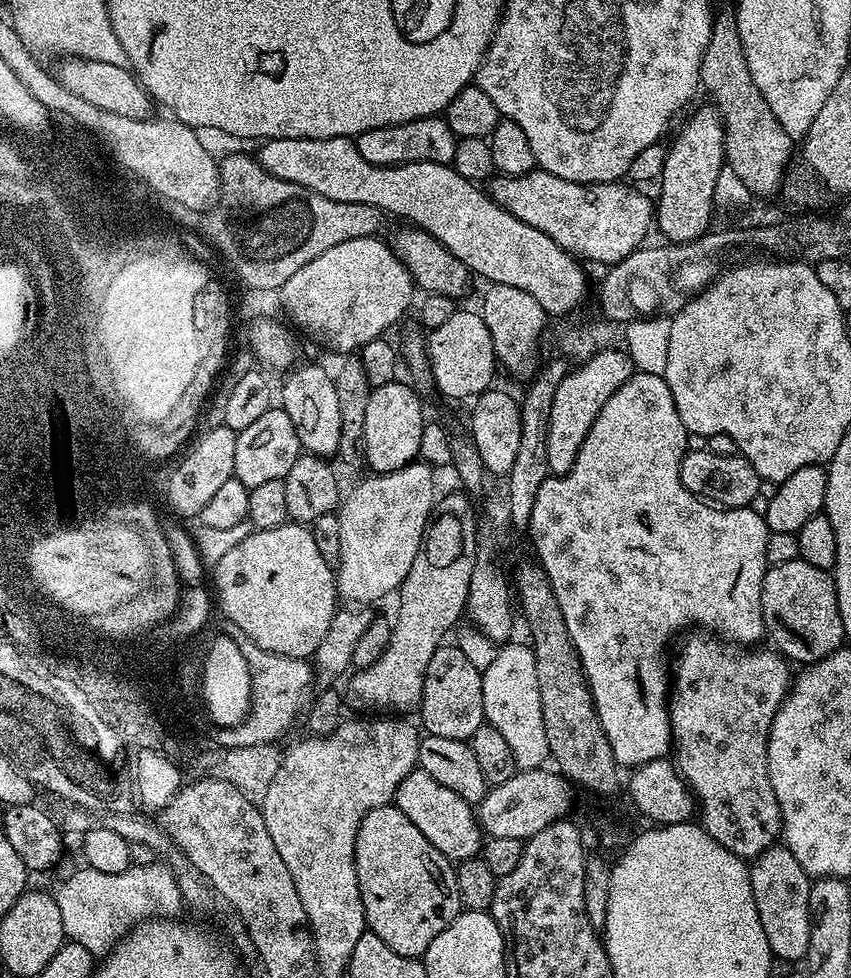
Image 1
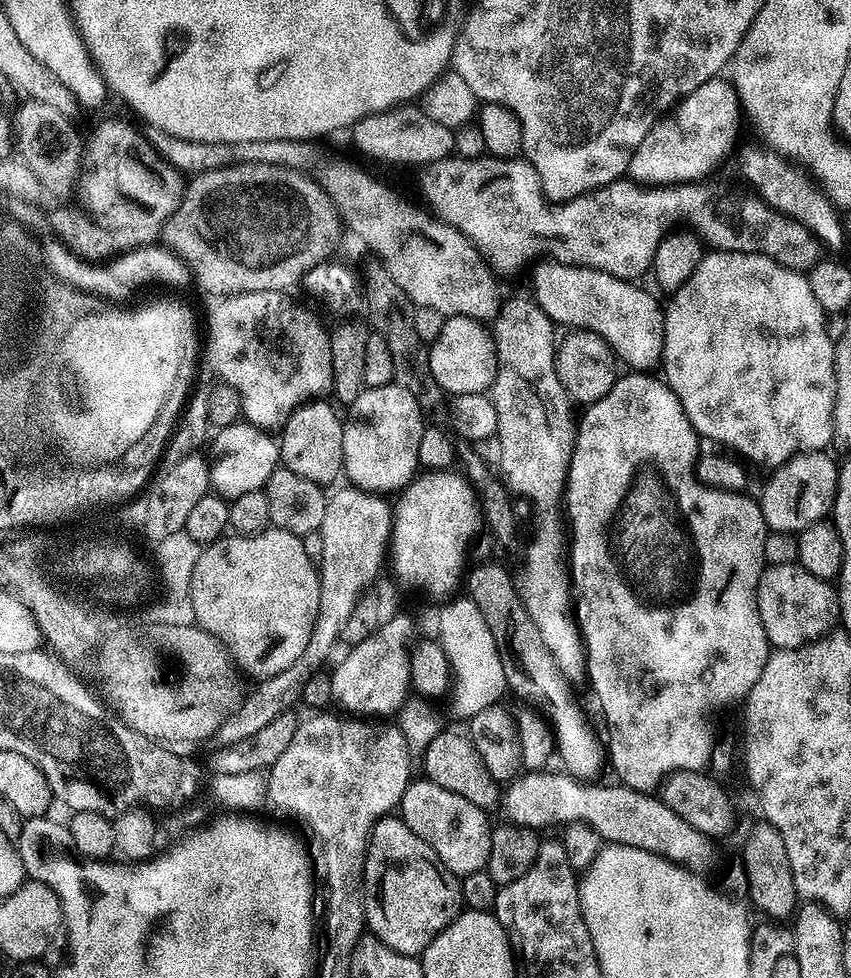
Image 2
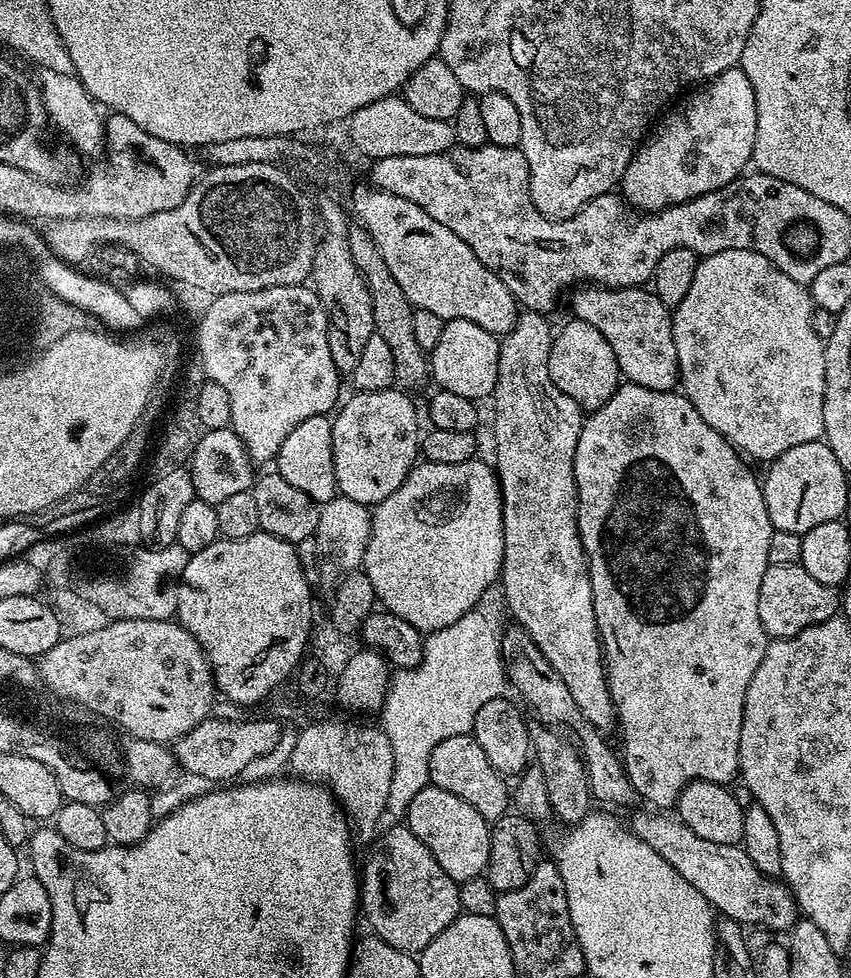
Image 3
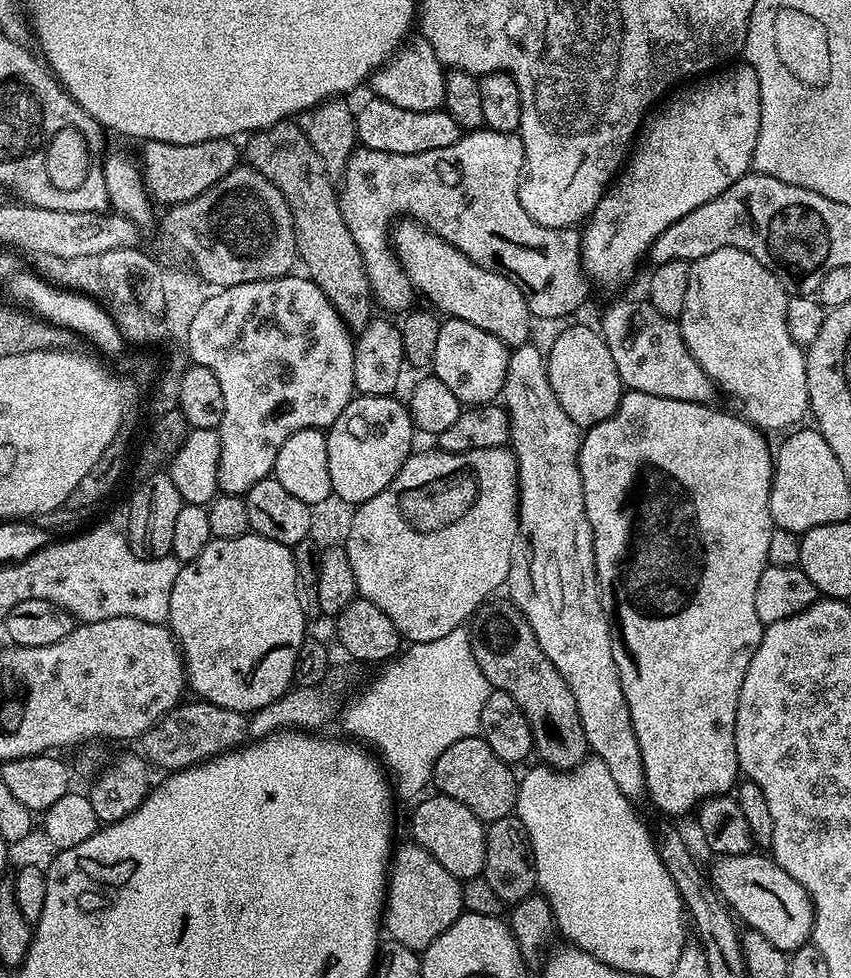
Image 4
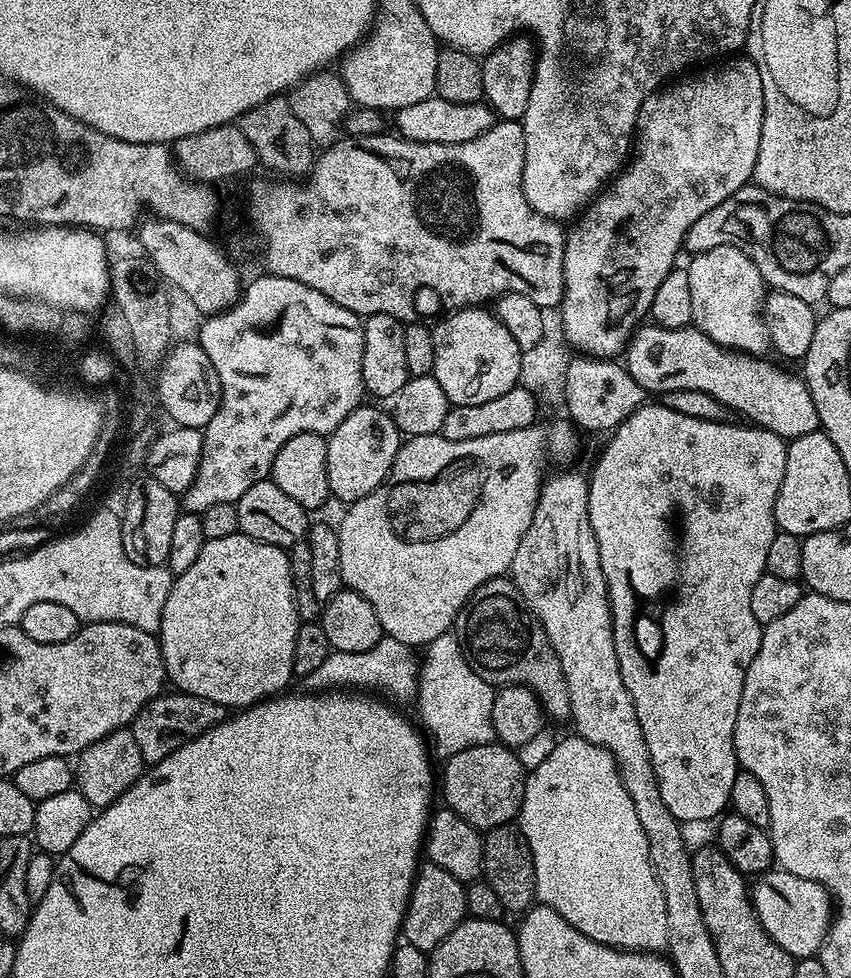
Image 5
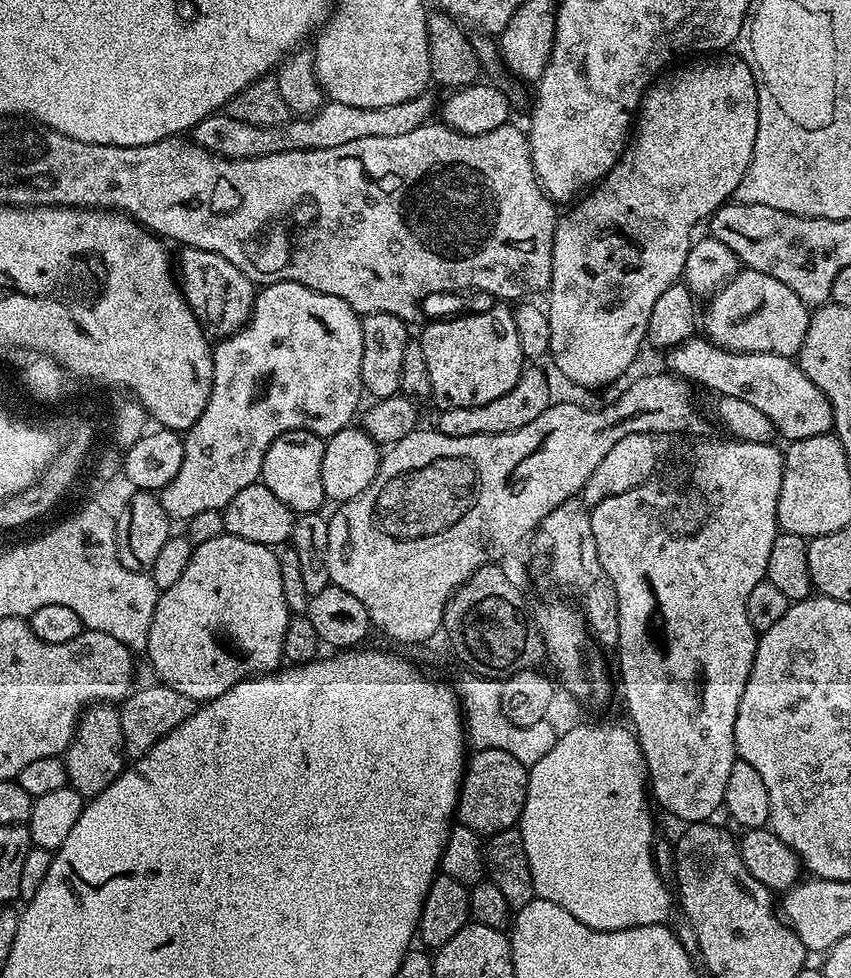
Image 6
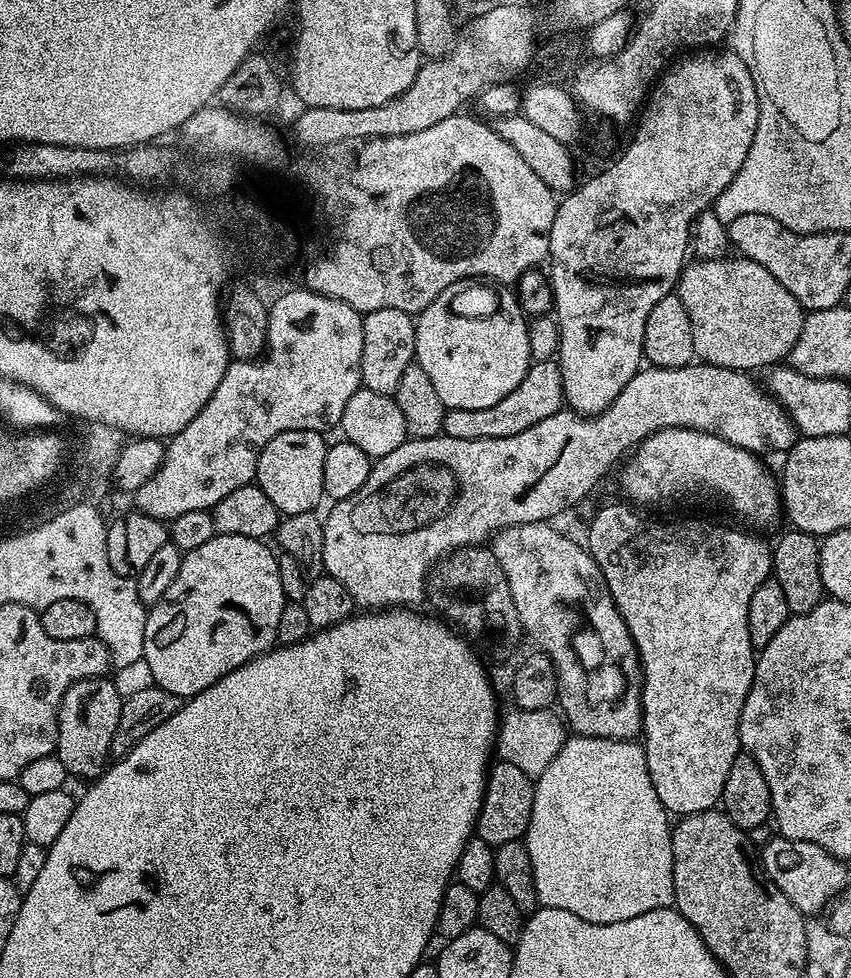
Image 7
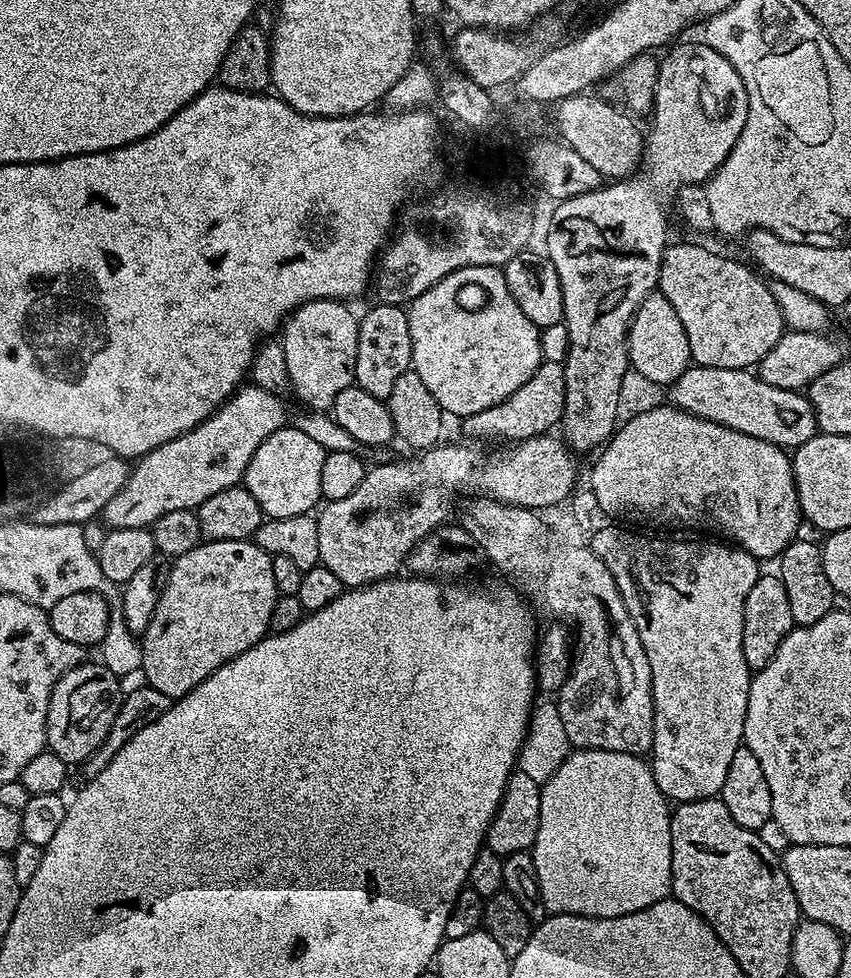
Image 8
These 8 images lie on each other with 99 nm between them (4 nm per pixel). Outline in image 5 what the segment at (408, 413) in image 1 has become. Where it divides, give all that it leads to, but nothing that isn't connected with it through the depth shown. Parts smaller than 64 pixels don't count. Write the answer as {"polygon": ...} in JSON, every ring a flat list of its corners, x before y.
{"polygon":[[355,408,327,437,328,491,345,505,366,498,379,484,388,479,388,471,394,466,394,458,402,443,402,433,396,421,380,408]]}

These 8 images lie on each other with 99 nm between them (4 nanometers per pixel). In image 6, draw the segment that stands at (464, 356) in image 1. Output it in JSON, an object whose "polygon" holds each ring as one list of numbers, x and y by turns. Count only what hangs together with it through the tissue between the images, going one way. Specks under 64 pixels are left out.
{"polygon":[[508,306,488,308,473,316,457,320,436,320,418,336,426,354,426,370,430,374,432,396,445,400,448,406,482,406,502,398,506,390,518,382,526,367,526,359,515,329,513,309]]}

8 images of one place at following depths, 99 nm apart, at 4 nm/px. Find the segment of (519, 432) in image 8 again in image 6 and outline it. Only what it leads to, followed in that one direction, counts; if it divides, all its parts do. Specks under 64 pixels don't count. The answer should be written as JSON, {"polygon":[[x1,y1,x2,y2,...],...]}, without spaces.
{"polygon":[[525,367,518,382,502,398,494,398,494,402,486,402,482,406,448,406,434,424,435,431,446,434,450,438,470,438,471,436,497,436,510,430,522,430,522,426,530,426,542,410,552,405,550,398,548,373,544,368]]}

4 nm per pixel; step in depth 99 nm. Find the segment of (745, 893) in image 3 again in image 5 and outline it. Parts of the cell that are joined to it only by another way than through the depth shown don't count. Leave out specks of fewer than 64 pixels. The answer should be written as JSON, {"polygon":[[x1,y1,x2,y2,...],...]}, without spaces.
{"polygon":[[769,870,753,880,756,881,750,884,752,908,766,935,793,958,815,957,834,916,834,904,828,889,783,870]]}

